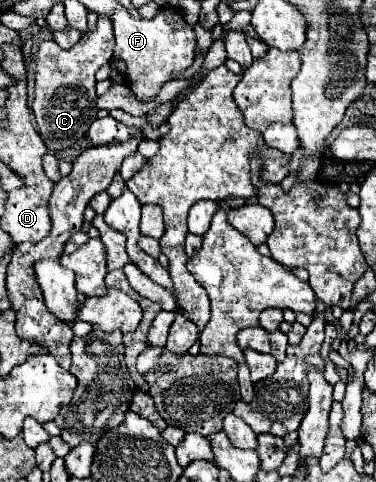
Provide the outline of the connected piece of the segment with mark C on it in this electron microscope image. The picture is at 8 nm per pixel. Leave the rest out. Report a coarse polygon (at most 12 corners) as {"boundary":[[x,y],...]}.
{"boundary":[[99,18],[77,46],[35,52],[33,114],[53,150],[97,118],[95,72],[113,58]]}

